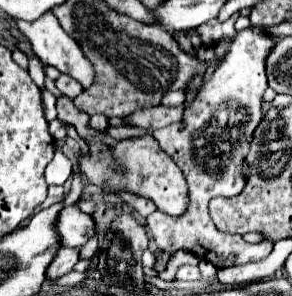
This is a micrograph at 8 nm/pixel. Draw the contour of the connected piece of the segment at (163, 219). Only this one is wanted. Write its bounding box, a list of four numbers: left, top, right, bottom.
[146,27,276,269]

